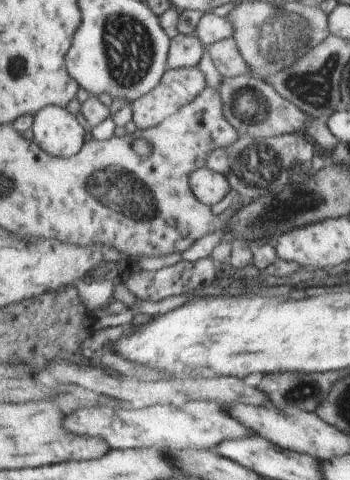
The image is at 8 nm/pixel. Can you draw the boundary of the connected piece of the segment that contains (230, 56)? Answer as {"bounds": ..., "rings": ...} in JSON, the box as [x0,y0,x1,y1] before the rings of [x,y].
{"bounds":[206,38,248,78],"rings":[[[234,38],[216,41],[206,48],[212,62],[223,77],[232,78],[248,74],[247,64],[242,58]]]}

